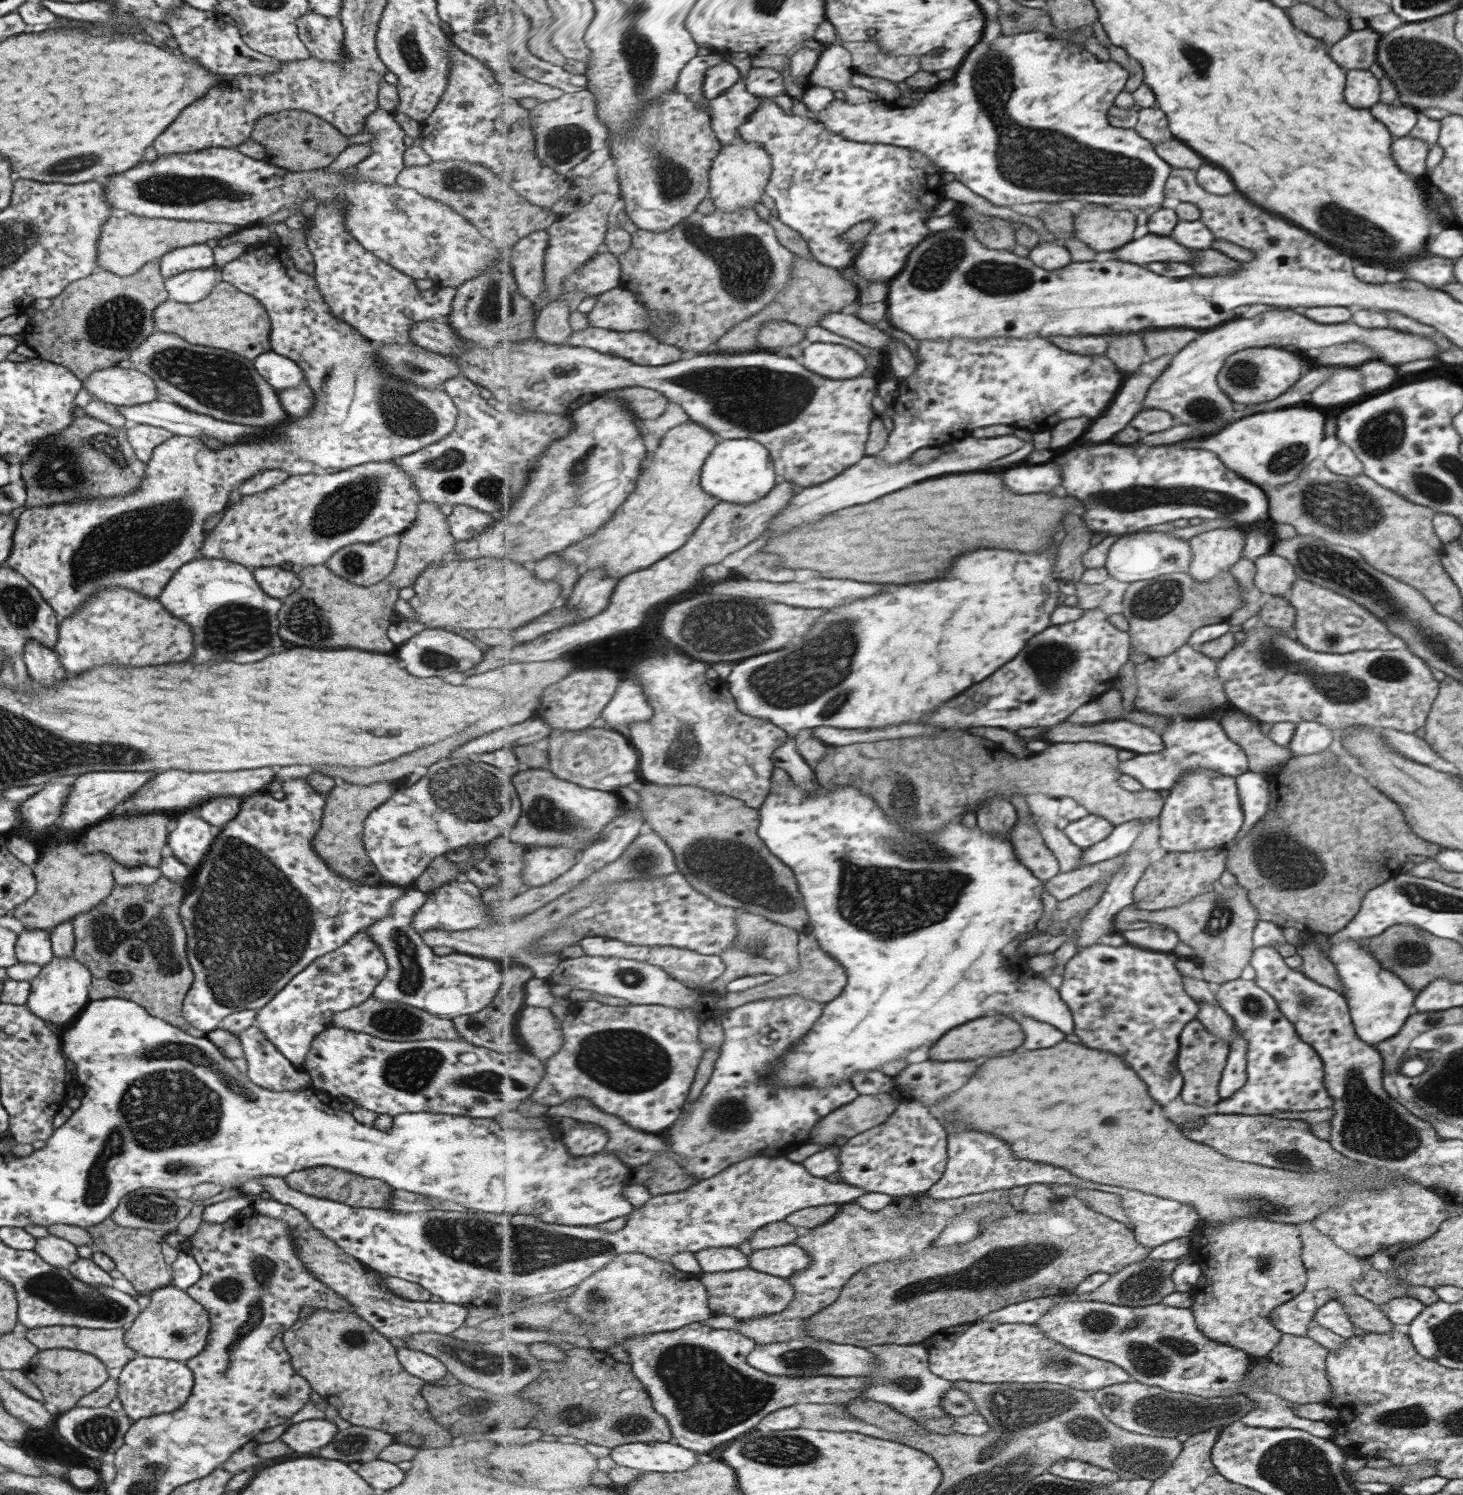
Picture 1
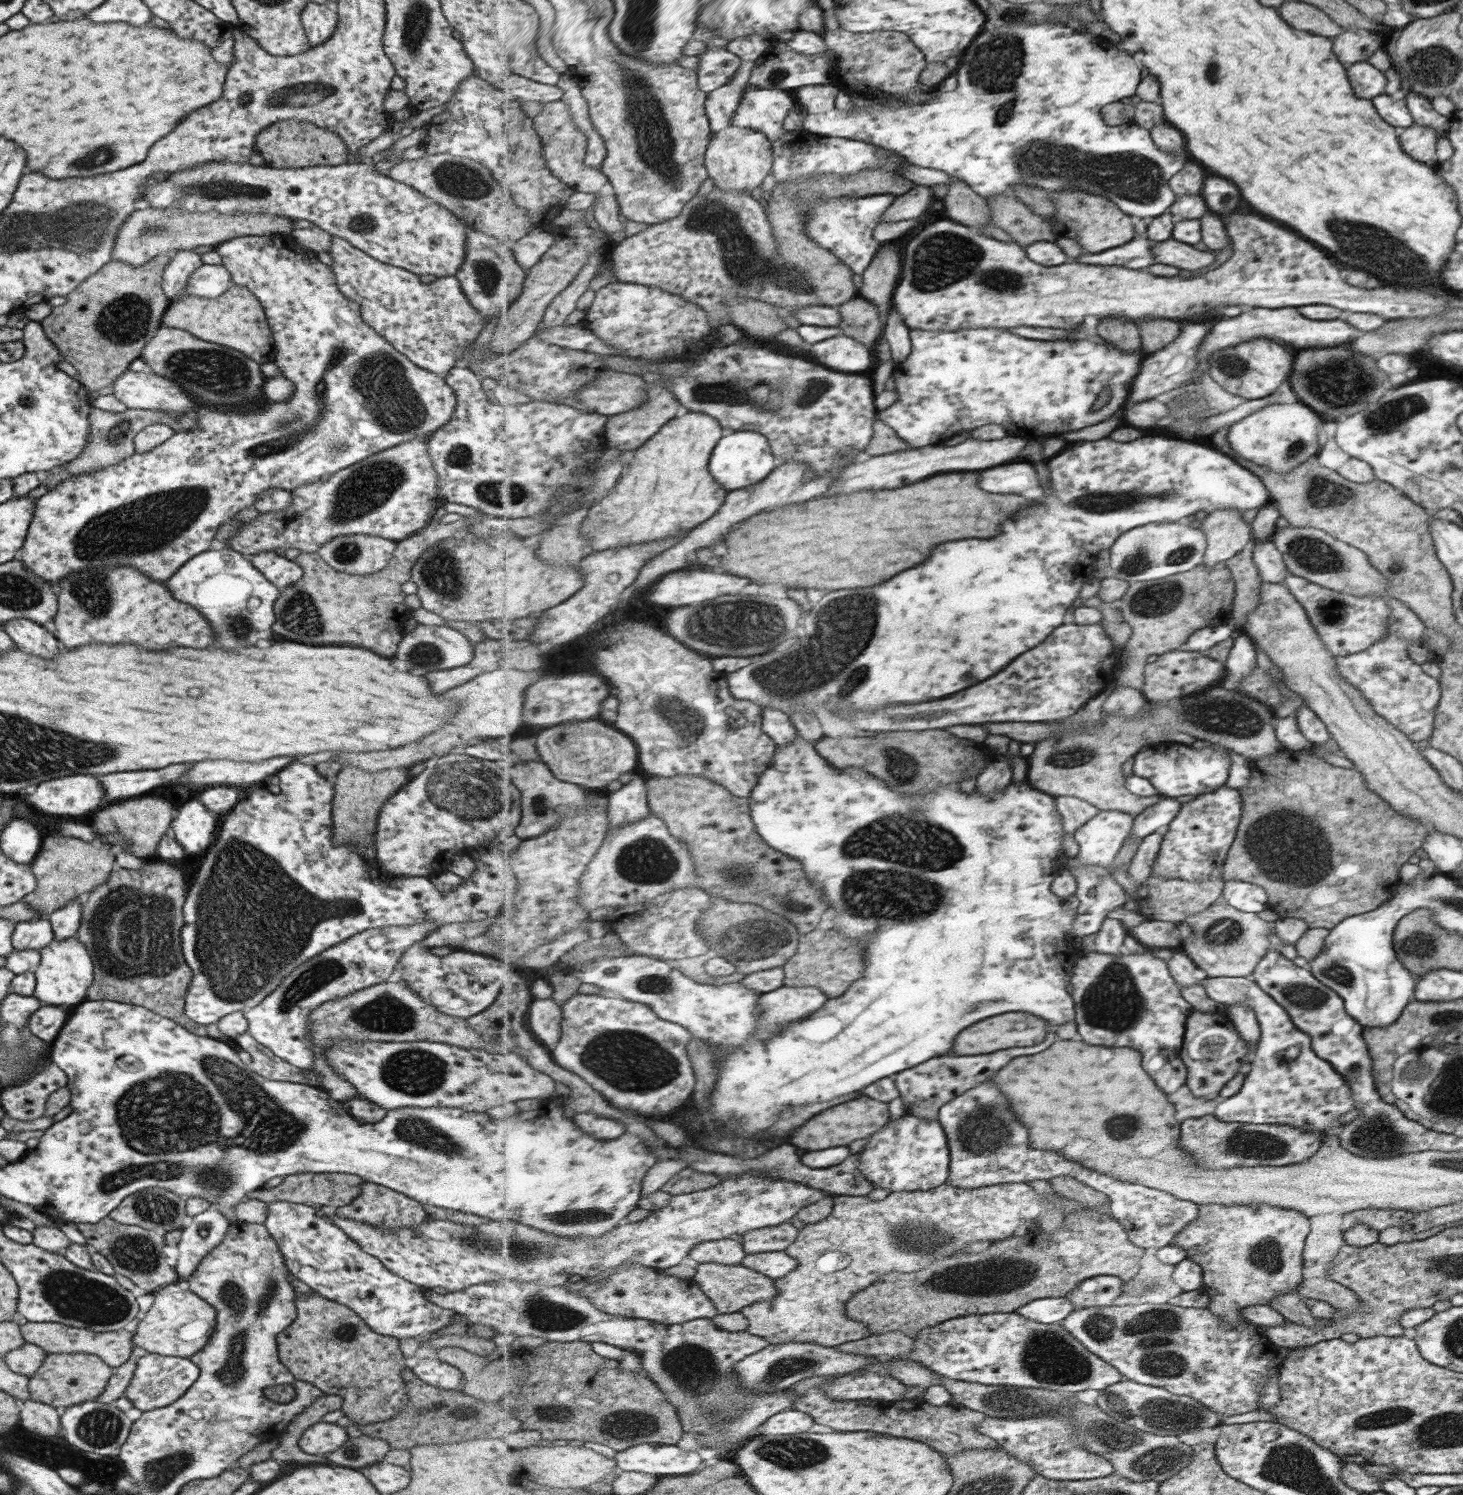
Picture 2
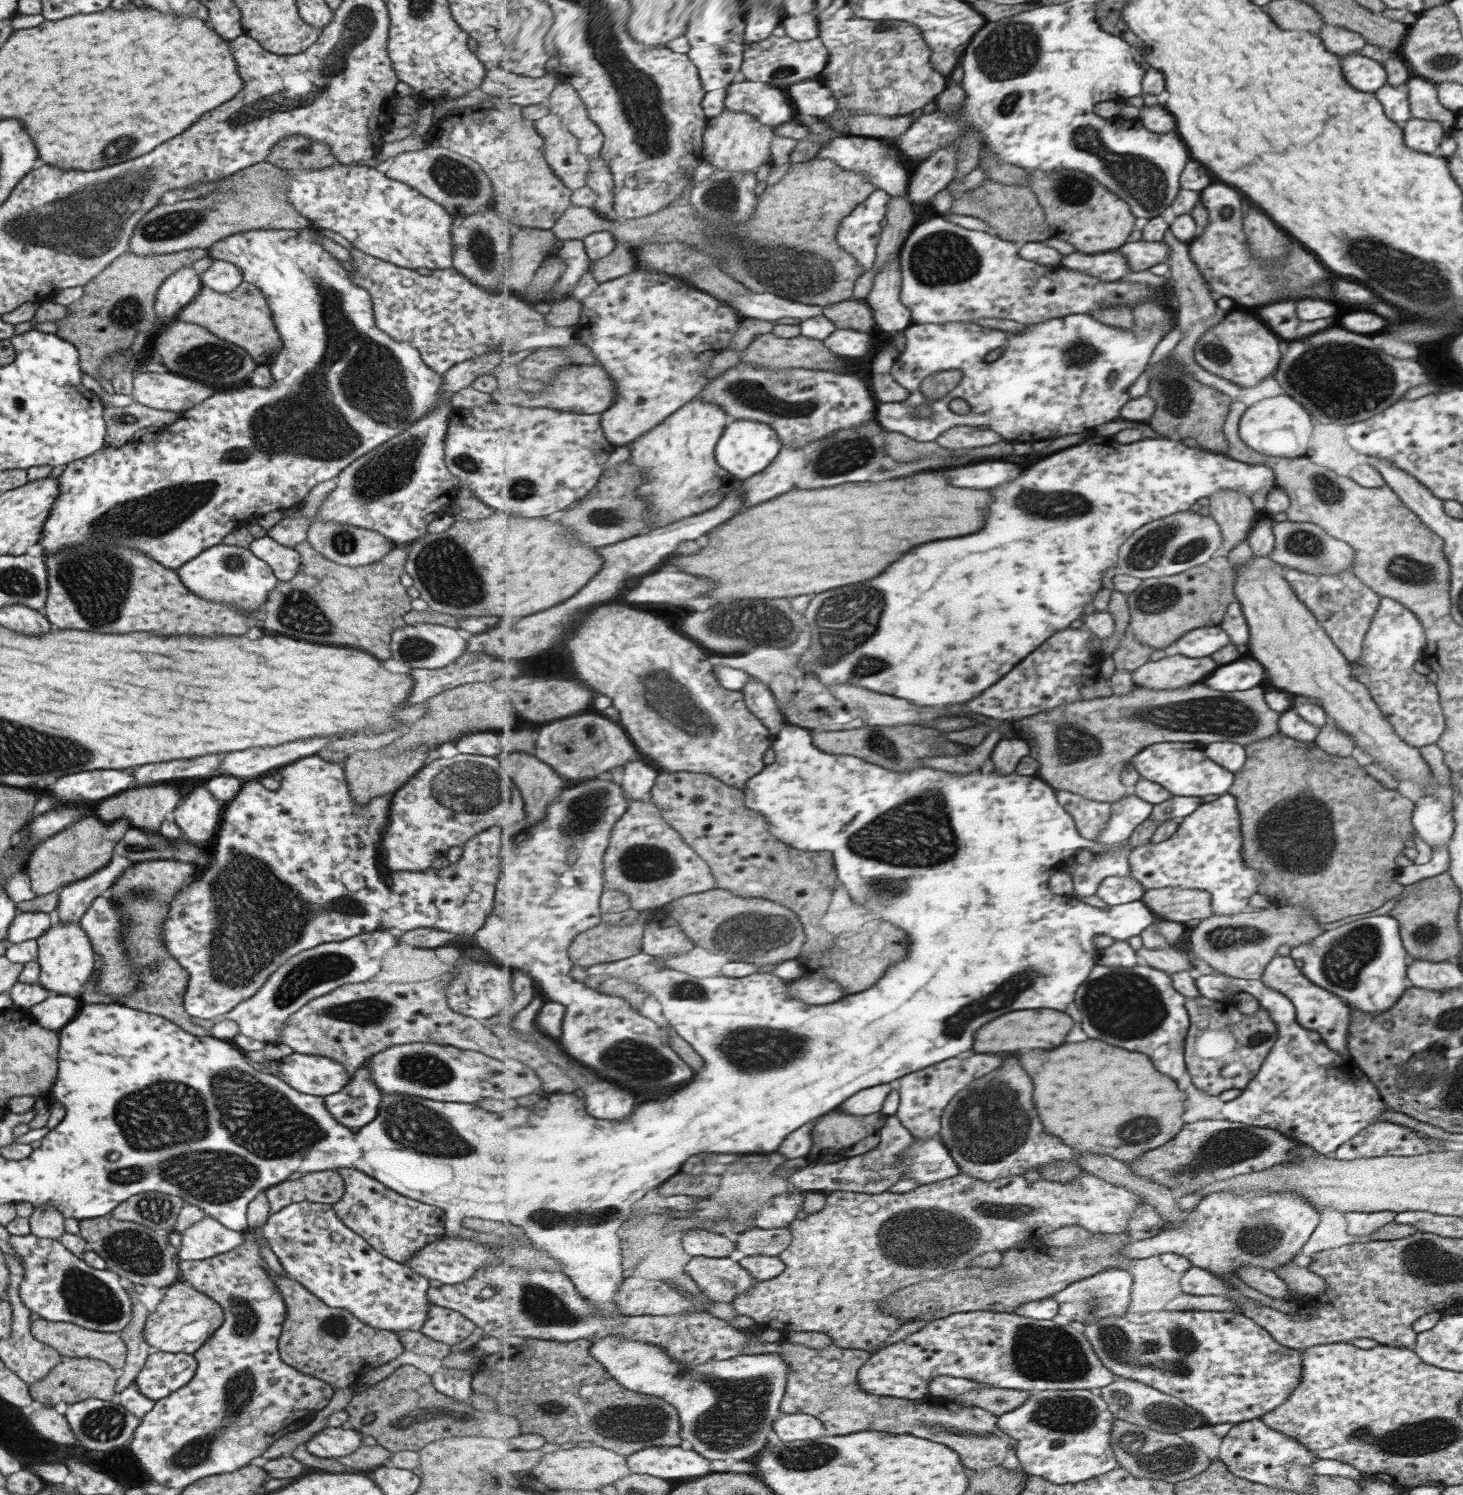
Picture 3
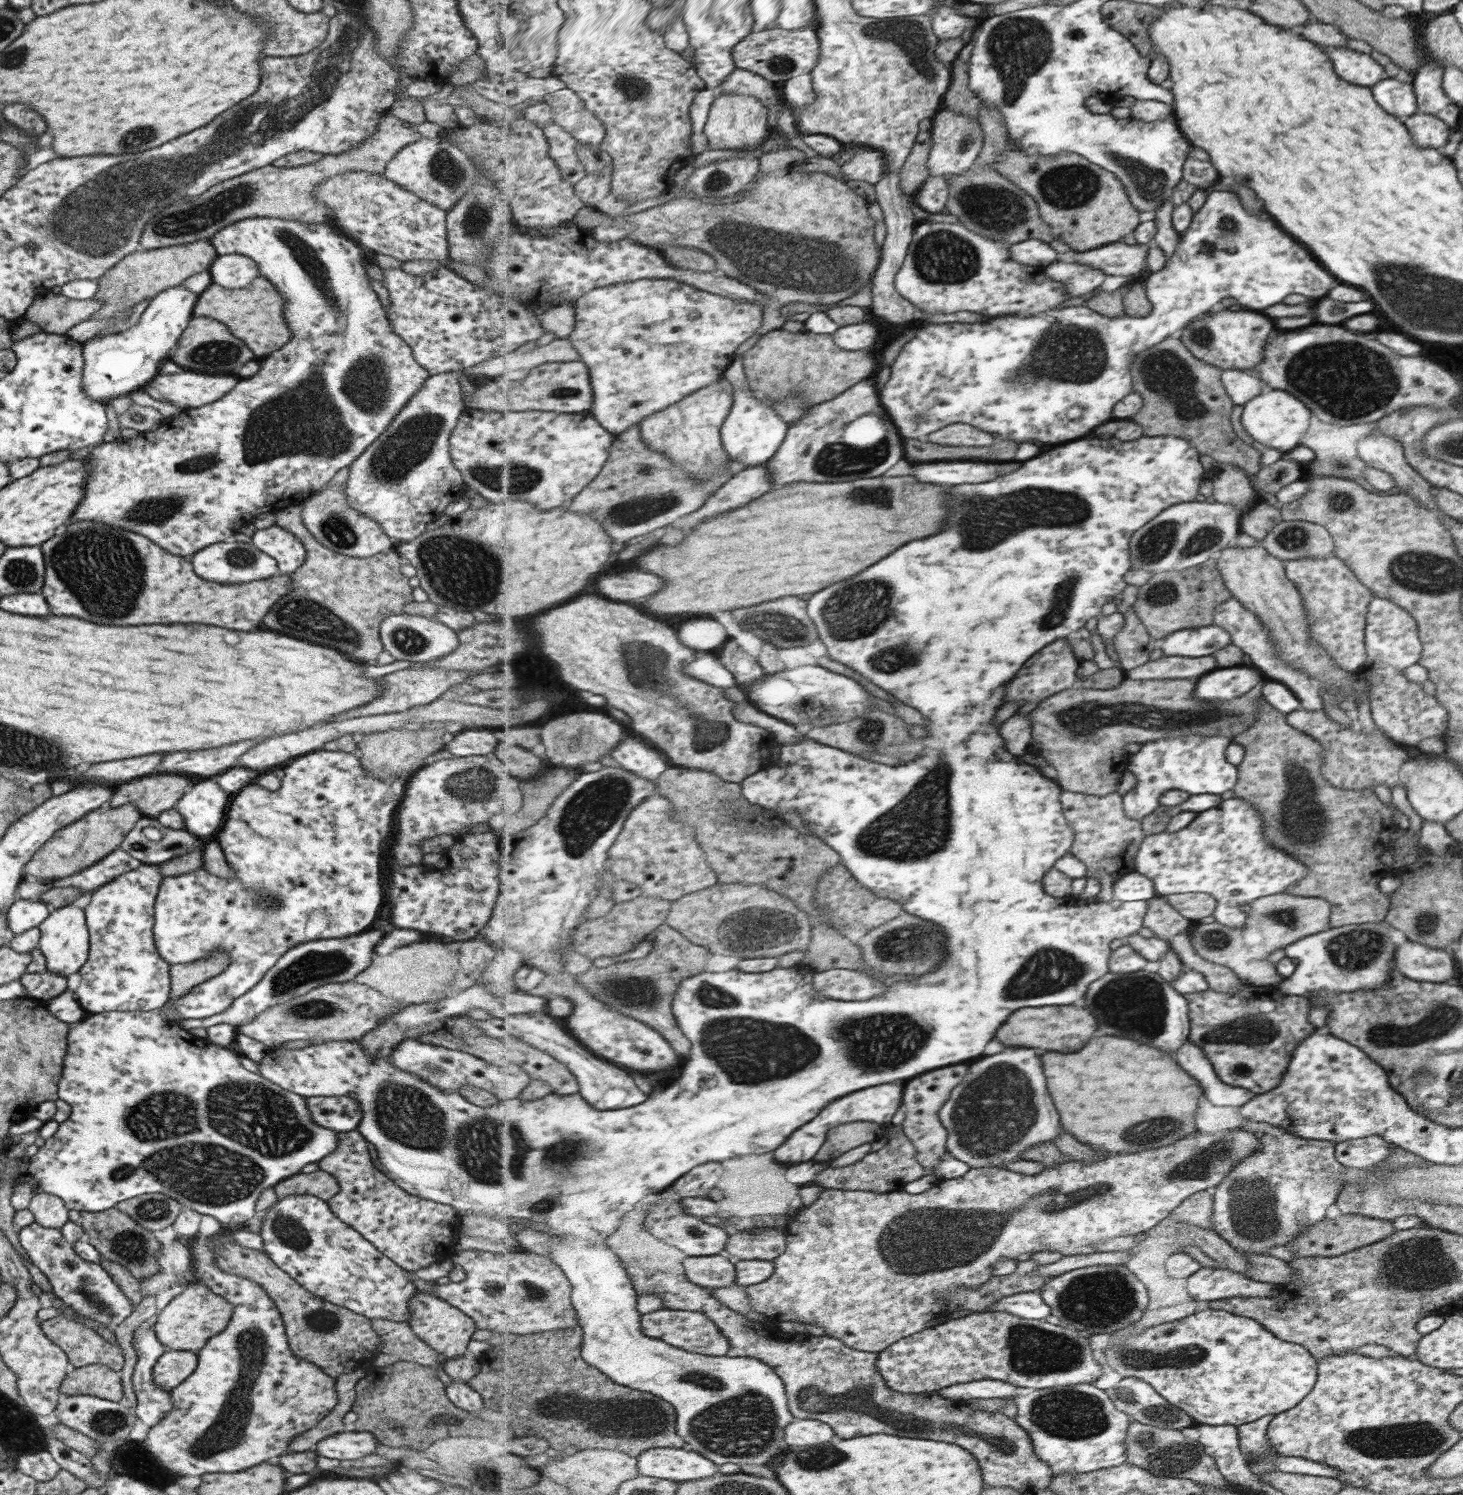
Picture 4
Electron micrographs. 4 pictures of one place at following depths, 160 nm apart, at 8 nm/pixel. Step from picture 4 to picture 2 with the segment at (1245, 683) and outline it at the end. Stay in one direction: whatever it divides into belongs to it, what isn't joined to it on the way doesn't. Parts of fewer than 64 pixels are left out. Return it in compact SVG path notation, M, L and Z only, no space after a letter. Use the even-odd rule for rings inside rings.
M1244 633L1234 634L1232 647L1225 658L1225 666L1229 666L1229 672L1225 676L1225 682L1219 682L1218 686L1226 690L1234 690L1240 685L1241 679L1256 668L1254 644Z

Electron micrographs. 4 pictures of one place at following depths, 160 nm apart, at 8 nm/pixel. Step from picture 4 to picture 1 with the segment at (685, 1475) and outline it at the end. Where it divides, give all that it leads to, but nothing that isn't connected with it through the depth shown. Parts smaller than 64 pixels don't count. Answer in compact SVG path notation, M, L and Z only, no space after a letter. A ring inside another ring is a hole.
M634 1442L612 1449L612 1460L619 1466L643 1472L683 1472L699 1462L698 1453L674 1442Z

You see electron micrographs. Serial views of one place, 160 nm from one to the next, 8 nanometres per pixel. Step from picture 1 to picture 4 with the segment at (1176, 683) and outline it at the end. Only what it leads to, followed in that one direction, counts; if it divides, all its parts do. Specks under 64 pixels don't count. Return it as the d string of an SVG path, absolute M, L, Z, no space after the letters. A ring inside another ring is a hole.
M1162 656L1156 661L1149 661L1125 673L1132 680L1185 680L1191 676L1201 676L1215 668L1211 656L1185 658L1182 656Z

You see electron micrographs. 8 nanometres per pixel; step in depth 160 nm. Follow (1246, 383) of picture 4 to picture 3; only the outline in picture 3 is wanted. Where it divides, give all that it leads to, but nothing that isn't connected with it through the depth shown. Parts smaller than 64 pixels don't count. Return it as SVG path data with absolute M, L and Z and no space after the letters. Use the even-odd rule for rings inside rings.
M1168 231L1163 241L1168 248L1166 264L1169 266L1169 274L1171 274L1170 279L1173 281L1170 288L1175 291L1175 297L1179 300L1177 328L1184 334L1177 345L1173 347L1172 351L1168 353L1168 359L1172 363L1179 365L1184 371L1192 374L1193 378L1197 379L1200 383L1216 388L1220 393L1227 395L1231 399L1235 398L1243 388L1237 383L1233 384L1230 380L1225 380L1224 378L1203 370L1192 357L1192 348L1197 342L1197 339L1202 336L1207 328L1215 324L1212 320L1216 308L1215 300L1211 300L1211 298L1213 298L1212 295L1209 290L1205 288L1206 285L1203 284L1201 275L1197 273L1195 265L1193 265L1193 262L1191 262L1189 258L1188 245L1177 240L1173 235L1169 234Z

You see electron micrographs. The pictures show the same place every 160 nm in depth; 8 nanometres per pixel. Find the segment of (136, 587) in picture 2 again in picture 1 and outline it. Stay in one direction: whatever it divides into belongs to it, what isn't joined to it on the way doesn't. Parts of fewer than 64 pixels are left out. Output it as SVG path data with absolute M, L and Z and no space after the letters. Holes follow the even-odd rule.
M106 586L91 593L78 608L58 622L57 642L53 646L66 676L111 662L123 666L181 662L193 652L189 626L173 618L156 598L147 598L125 587Z

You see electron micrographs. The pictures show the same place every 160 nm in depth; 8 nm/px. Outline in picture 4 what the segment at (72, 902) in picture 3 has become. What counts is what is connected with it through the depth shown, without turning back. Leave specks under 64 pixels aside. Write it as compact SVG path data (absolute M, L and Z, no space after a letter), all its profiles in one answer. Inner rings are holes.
M117 848L95 864L71 876L55 879L50 883L55 888L73 886L73 888L77 888L82 894L86 892L93 893L97 888L103 886L103 884L111 882L110 880L113 877L122 872L137 868L140 864L140 860L129 856L129 854Z

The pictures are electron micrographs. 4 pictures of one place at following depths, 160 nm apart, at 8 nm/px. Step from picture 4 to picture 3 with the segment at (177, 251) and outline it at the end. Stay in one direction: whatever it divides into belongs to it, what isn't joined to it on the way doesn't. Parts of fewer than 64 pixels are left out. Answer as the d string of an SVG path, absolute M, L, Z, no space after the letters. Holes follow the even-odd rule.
M189 249L169 254L139 256L132 252L120 254L101 273L83 286L79 300L67 305L68 315L56 320L56 335L73 343L78 350L79 366L83 373L97 380L105 393L113 394L108 378L98 376L100 364L119 351L128 349L135 334L146 334L155 320L152 309L154 294L159 285L181 267L189 267L200 258L205 258L207 249Z

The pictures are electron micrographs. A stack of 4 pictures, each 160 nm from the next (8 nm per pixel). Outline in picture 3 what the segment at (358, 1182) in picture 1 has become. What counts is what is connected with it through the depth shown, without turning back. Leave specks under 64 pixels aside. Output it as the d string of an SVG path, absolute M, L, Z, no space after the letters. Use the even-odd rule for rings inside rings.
M323 1170L307 1173L296 1180L284 1180L264 1191L268 1214L277 1212L293 1202L318 1202L332 1205L343 1194L344 1182L337 1171Z

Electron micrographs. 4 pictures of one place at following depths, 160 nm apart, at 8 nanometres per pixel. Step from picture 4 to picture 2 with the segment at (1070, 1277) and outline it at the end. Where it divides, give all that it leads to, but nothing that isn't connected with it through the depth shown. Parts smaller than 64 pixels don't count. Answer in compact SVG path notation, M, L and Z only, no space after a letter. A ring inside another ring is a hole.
M1097 1275L1080 1282L1066 1297L1079 1310L1092 1306L1113 1306L1124 1293L1124 1283L1125 1280L1118 1276Z

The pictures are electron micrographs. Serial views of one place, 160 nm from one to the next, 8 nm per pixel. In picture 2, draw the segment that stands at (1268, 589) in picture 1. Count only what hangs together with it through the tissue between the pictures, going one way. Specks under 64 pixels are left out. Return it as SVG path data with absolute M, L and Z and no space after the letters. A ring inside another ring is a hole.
M1270 540L1254 541L1252 547L1252 561L1261 573L1263 583L1281 583L1284 565L1281 553Z

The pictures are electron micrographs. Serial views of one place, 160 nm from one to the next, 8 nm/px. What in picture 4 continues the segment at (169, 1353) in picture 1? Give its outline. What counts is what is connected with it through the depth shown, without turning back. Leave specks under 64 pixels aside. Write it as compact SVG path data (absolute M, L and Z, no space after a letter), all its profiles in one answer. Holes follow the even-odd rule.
M189 1282L189 1285L171 1299L161 1310L152 1325L154 1334L162 1346L173 1350L199 1350L208 1338L219 1334L229 1322L232 1306L223 1297L213 1294L205 1285L199 1282Z

